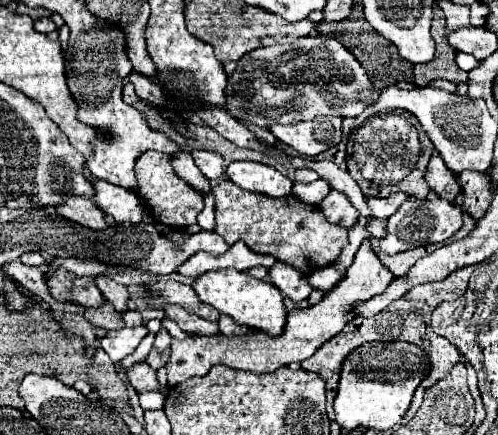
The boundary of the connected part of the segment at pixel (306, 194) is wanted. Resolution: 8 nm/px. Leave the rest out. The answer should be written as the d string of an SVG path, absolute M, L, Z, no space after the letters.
M318 179L318 181L308 183L308 185L294 185L292 193L294 193L300 201L304 201L304 203L318 205L318 203L326 197L326 193L328 193L330 189L332 189L332 187L330 187L330 183L328 183L326 179Z

